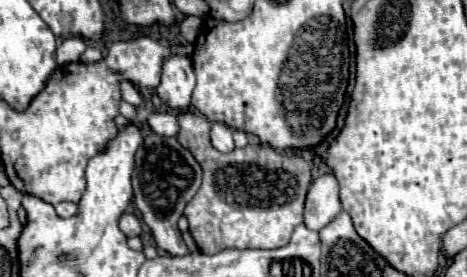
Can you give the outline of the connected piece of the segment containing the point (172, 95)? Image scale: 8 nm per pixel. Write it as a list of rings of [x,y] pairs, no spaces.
[[[170,54],[162,64],[162,82],[156,88],[158,96],[170,108],[188,108],[192,90],[196,86],[196,76],[192,70],[192,62],[188,58],[180,58],[178,54]]]

